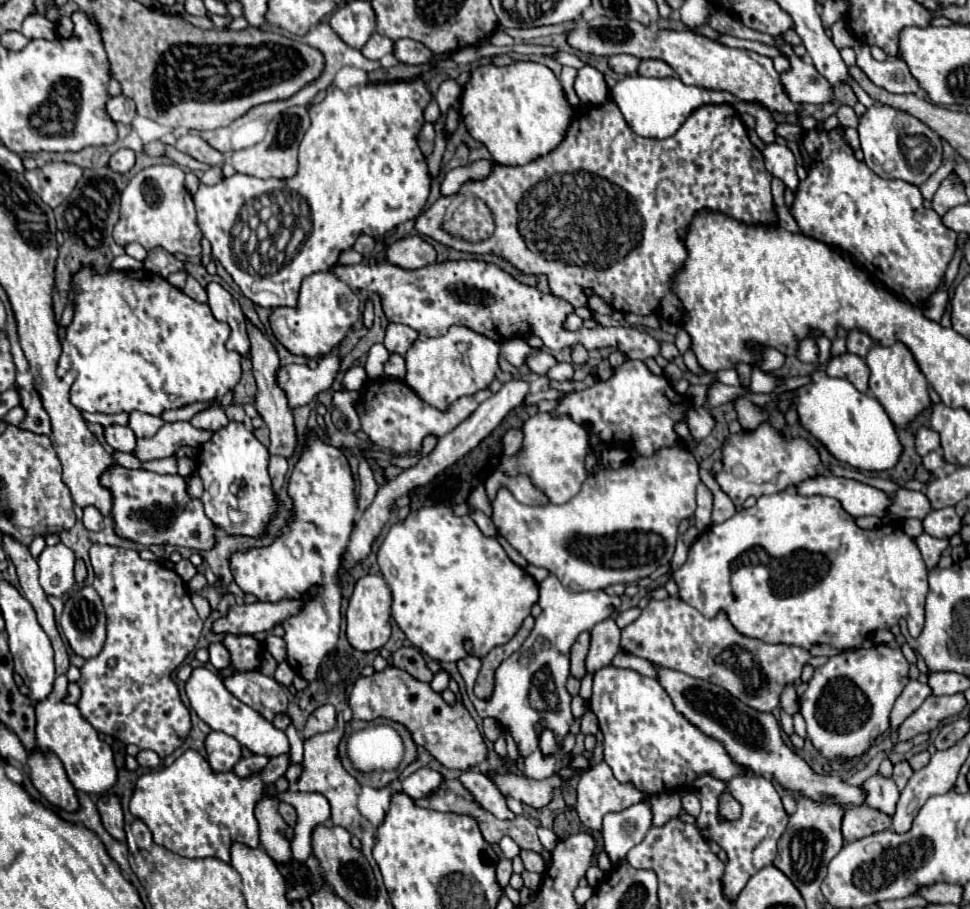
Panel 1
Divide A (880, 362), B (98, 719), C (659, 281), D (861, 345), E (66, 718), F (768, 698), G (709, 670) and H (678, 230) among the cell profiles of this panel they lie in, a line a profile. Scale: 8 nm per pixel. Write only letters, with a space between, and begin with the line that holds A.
A
B
C H
D
E
F G

